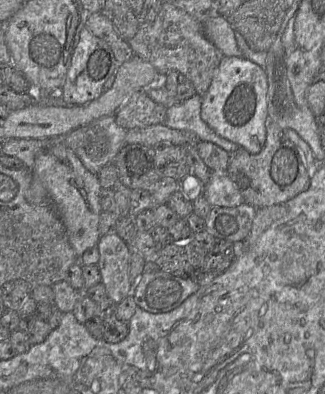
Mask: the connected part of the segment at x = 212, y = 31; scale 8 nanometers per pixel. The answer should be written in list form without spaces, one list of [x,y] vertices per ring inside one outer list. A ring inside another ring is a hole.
[[[224,16],[210,18],[203,23],[203,31],[225,57],[243,57],[238,47],[235,30]]]

